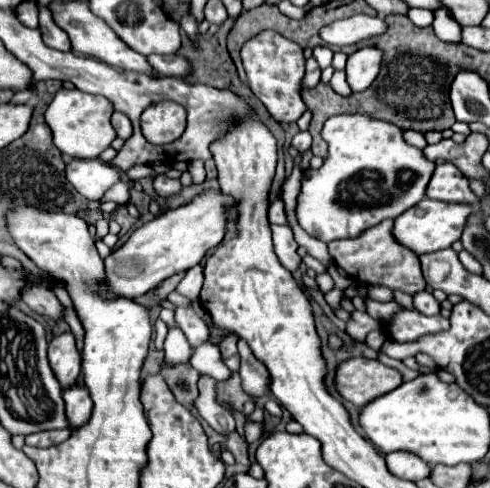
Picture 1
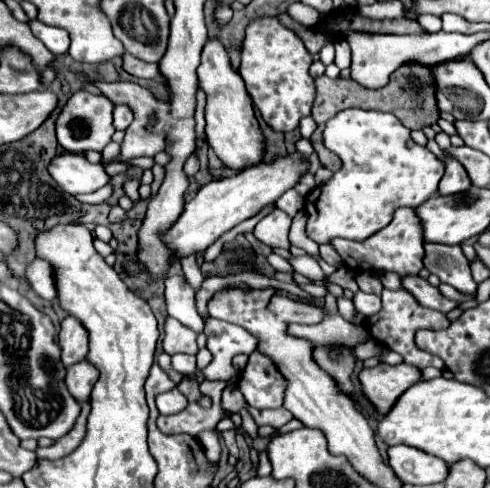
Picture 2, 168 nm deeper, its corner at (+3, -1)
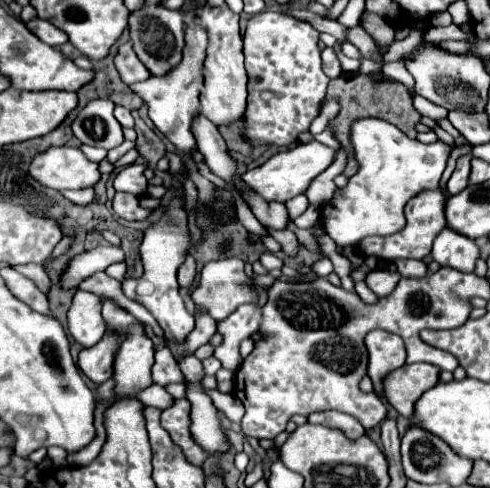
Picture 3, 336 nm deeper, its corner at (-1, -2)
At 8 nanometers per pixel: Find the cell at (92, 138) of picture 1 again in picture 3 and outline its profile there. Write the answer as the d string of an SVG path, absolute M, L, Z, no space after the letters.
M110 99L90 101L72 123L76 139L84 145L112 149L124 141L122 127L114 117L114 103Z

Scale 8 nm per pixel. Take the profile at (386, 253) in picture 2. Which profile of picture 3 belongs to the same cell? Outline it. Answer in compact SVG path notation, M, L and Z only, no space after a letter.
M440 189L434 191L422 191L420 195L416 195L414 199L408 201L406 205L406 227L394 235L386 235L386 237L366 237L358 243L360 251L368 257L374 255L378 259L384 261L394 261L394 259L424 259L426 255L430 255L432 249L432 241L434 237L440 233L440 229L446 227L446 215L444 215L444 205L446 205L446 195Z

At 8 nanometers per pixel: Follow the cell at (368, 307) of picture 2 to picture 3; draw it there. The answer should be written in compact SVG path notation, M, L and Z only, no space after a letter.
M358 281L358 283L354 285L354 289L356 289L356 293L358 293L366 303L376 303L376 301L378 301L378 297L376 297L374 291L366 285L366 281Z

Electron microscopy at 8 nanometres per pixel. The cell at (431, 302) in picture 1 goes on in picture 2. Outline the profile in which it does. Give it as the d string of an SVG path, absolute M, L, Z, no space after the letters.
M412 276L412 278L402 280L402 286L420 302L420 306L426 306L426 308L432 308L432 310L438 310L438 312L444 312L444 314L458 306L458 302L444 298L438 292L438 288L430 286L428 280L422 280L420 276Z

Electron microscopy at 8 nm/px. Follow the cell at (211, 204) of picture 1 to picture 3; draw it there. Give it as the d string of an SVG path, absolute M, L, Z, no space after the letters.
M310 141L306 145L296 145L294 149L276 153L262 167L246 171L242 175L242 179L244 179L244 183L248 183L248 187L252 187L264 199L286 203L288 199L292 199L292 197L296 197L300 193L306 193L306 189L312 183L312 179L318 177L322 171L326 171L332 165L334 155L336 155L336 151L332 147L322 145L318 141Z

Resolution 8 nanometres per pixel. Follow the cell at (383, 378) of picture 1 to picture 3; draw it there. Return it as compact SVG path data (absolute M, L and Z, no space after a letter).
M416 363L416 365L404 365L388 379L384 379L386 389L386 401L402 415L412 417L414 415L414 403L422 397L424 391L432 389L438 383L440 367L428 365L428 363Z

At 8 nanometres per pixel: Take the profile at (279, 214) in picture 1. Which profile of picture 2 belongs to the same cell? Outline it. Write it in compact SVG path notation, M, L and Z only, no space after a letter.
M288 190L288 192L284 192L284 194L276 200L276 206L278 206L280 210L284 210L290 218L294 218L294 214L296 214L298 210L302 210L302 196L300 196L296 190Z

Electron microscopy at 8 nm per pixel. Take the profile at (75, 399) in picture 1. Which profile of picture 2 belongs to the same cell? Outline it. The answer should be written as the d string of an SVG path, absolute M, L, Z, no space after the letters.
M78 362L76 366L70 366L64 378L64 384L68 392L74 396L76 402L88 402L92 386L98 378L98 370L94 366L88 366L88 362Z

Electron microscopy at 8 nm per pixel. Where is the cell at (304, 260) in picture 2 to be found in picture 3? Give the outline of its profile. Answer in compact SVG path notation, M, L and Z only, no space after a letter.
M266 229L266 231L268 231L276 241L282 243L282 251L284 251L286 255L296 255L296 251L298 251L298 241L296 241L294 231L290 231L290 229L282 229L282 231Z

